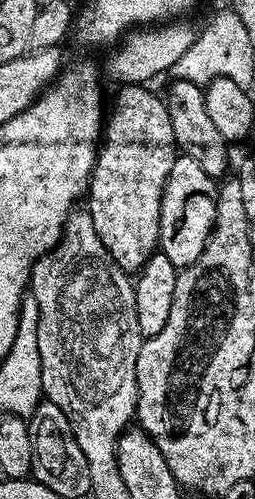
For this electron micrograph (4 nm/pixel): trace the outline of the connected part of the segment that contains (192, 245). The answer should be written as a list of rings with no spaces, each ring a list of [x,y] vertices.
[[[177,155],[174,167],[167,175],[163,187],[162,203],[159,207],[159,252],[167,255],[171,263],[175,263],[178,271],[187,268],[199,255],[203,255],[203,247],[213,231],[217,219],[218,182],[199,167],[193,158]]]

